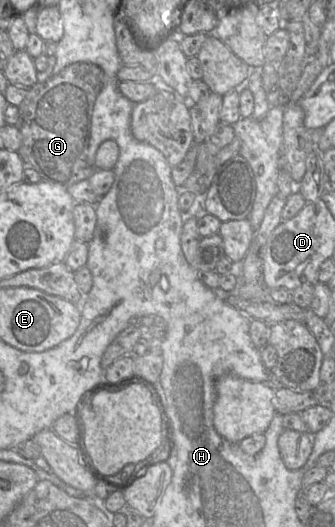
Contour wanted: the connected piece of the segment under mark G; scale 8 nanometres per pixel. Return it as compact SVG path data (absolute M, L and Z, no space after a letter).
M75 62L27 88L24 100L17 106L17 127L22 134L22 144L17 152L25 166L41 176L41 181L68 188L76 182L88 180L95 172L95 166L88 163L88 149L94 104L104 86L105 73L100 66L93 62Z

